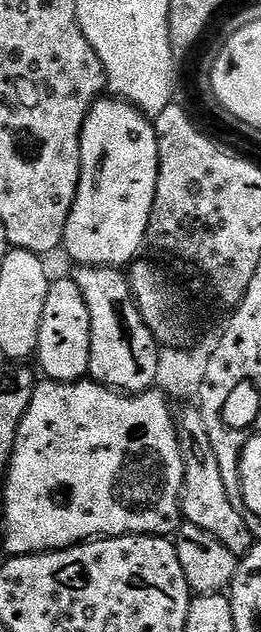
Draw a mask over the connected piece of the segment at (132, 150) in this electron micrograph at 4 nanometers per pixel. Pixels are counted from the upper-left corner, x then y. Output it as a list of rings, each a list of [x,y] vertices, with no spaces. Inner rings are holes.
[[[98,99],[87,113],[87,121],[81,130],[81,176],[65,230],[63,251],[74,259],[74,264],[82,267],[128,268],[140,256],[137,254],[141,246],[146,246],[158,181],[159,141],[154,120],[123,99]]]

